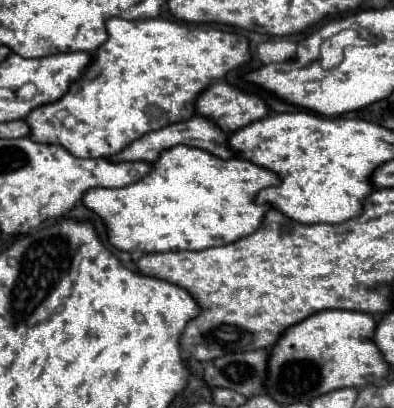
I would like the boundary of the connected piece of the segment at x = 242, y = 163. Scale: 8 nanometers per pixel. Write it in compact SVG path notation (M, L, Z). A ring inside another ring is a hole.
M177 145L161 153L161 157L153 163L153 171L145 175L141 181L119 187L119 189L91 189L85 193L83 203L95 211L109 227L109 241L121 251L141 249L145 253L163 253L163 251L203 251L217 245L233 243L241 237L247 237L259 229L263 223L269 205L257 205L255 197L263 187L279 185L281 179L277 173L259 167L247 159L219 159L203 149Z

